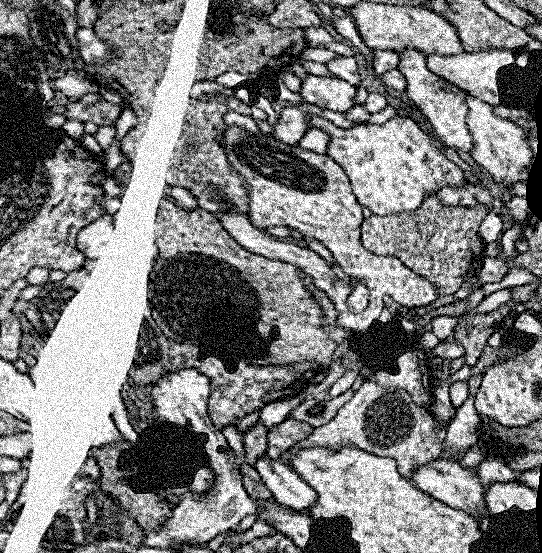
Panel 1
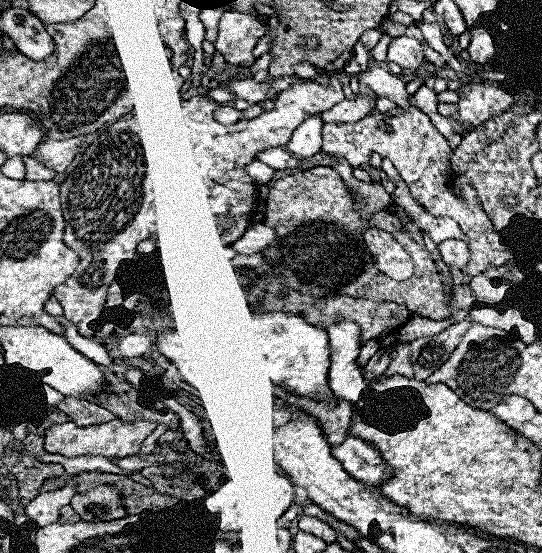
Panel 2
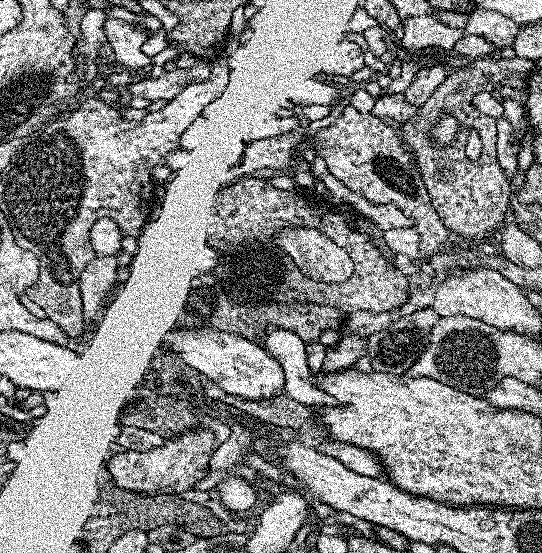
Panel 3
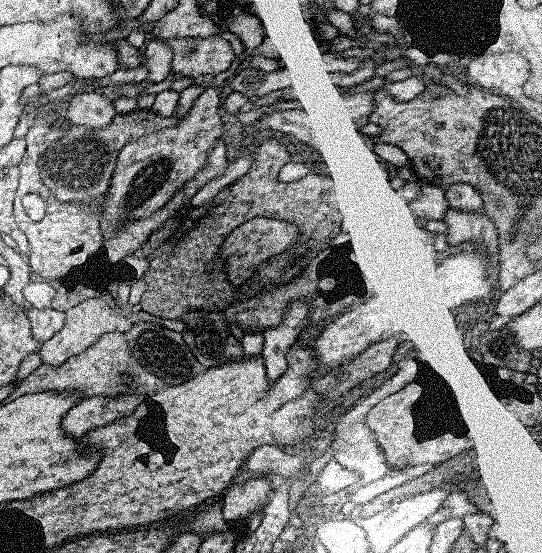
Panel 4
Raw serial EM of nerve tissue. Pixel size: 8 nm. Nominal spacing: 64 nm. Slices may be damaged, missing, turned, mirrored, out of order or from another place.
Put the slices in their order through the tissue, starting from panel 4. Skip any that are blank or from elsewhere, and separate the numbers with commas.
4, 3, 2, 1

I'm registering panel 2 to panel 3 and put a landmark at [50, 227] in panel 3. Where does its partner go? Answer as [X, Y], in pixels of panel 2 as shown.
[104, 232]

